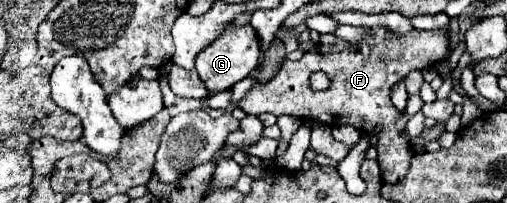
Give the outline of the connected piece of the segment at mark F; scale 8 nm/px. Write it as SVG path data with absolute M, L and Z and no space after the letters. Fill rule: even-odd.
M371 27L369 33L365 35L365 39L361 43L339 43L339 45L317 45L313 51L303 53L303 57L299 61L289 61L285 59L279 73L267 81L267 83L257 83L253 85L247 95L237 103L239 109L243 109L247 115L261 115L261 113L271 113L271 115L293 115L297 119L313 119L325 125L353 125L357 131L371 131L371 127L381 125L381 133L379 143L377 143L377 153L379 153L379 165L383 169L383 181L389 183L397 183L401 181L401 177L405 177L407 169L409 169L409 161L413 157L411 153L411 145L405 137L405 123L407 123L407 115L399 113L393 103L391 103L391 87L395 83L399 83L401 79L405 79L413 69L427 69L433 67L435 63L443 61L445 57L449 57L451 47L449 47L449 27L441 27L441 29L431 29L431 31L409 31L405 35L387 31L383 27ZM315 71L323 71L331 85L325 91L313 91L309 85L309 77Z

